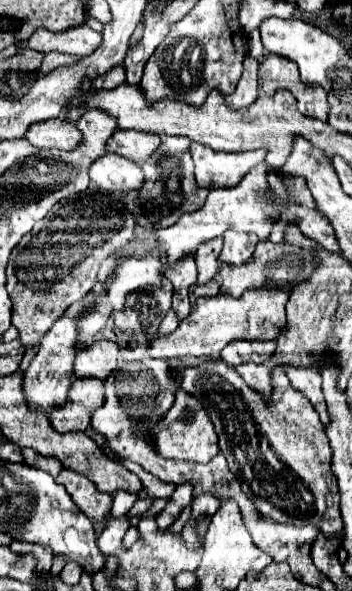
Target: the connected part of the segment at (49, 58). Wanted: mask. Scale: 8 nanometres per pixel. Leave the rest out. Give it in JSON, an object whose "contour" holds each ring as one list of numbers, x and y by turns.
{"contour":[[45,52,43,62,41,62,41,72,51,72,57,66,75,64,75,62,77,62,77,56,69,56,69,54,61,54,61,52]]}

